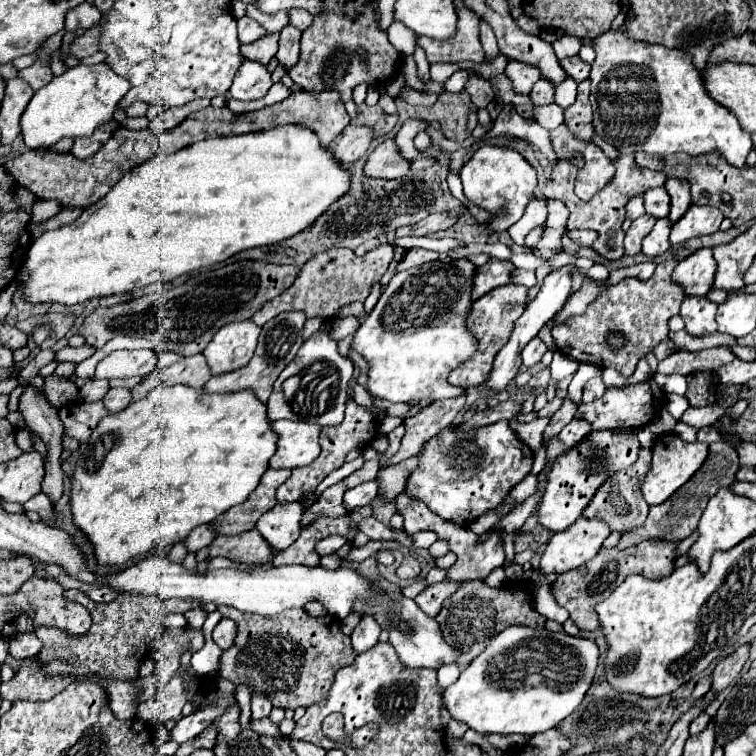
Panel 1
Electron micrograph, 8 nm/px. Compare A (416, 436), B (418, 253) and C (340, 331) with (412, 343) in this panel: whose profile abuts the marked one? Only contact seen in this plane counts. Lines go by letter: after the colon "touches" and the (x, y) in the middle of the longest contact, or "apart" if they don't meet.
A: touches (449, 398)
B: touches (420, 264)
C: touches (359, 326)

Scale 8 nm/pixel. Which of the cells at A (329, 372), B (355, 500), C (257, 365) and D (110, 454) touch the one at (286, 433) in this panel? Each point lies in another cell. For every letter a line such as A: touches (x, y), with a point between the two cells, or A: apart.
A: touches (299, 420)
B: apart
C: apart
D: touches (276, 444)

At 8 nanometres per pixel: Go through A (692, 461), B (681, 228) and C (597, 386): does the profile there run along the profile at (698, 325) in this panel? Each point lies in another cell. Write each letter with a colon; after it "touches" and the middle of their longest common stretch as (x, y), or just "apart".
A: apart
B: apart
C: apart

